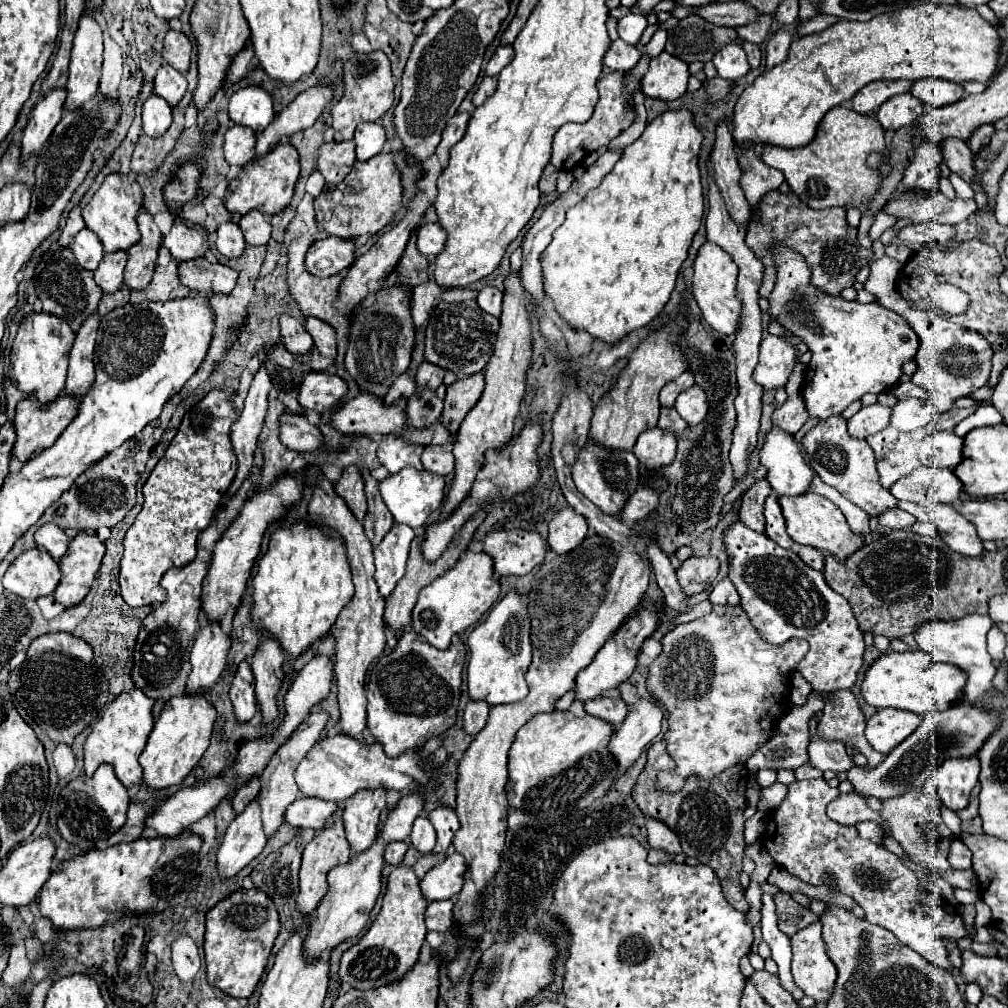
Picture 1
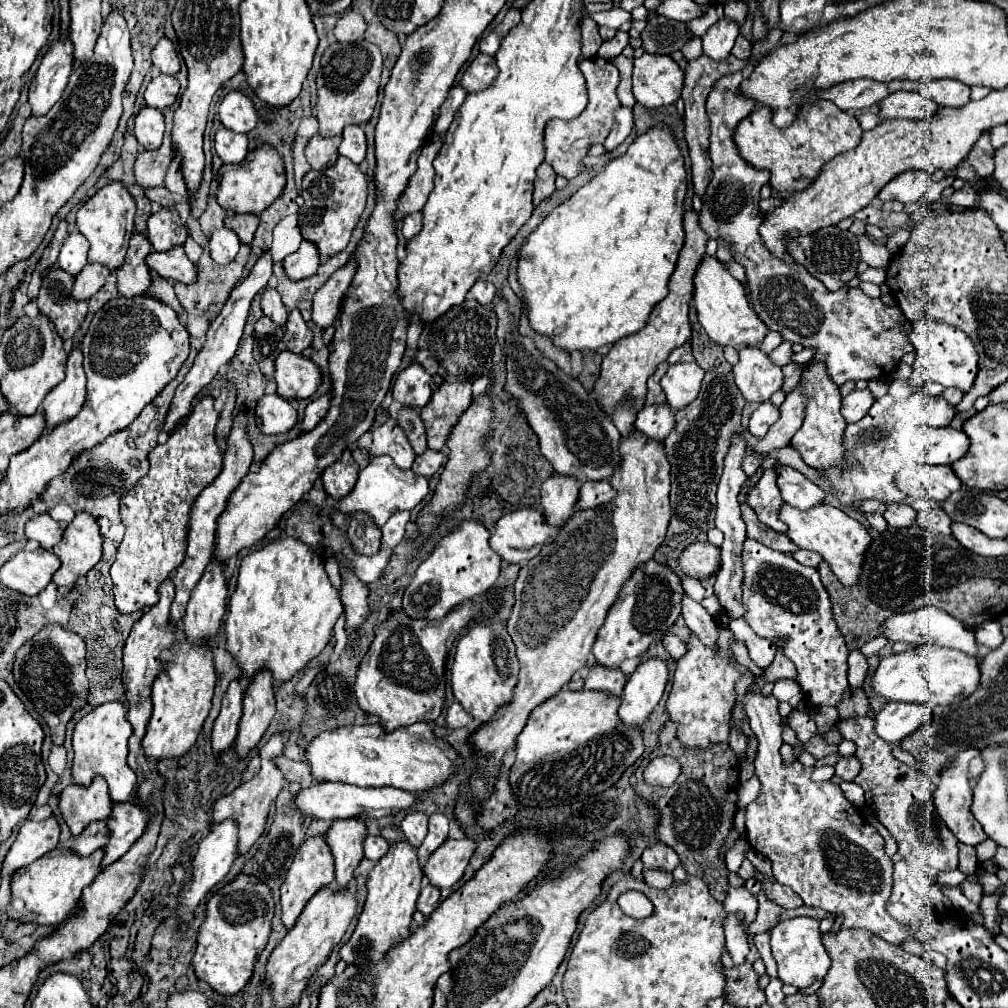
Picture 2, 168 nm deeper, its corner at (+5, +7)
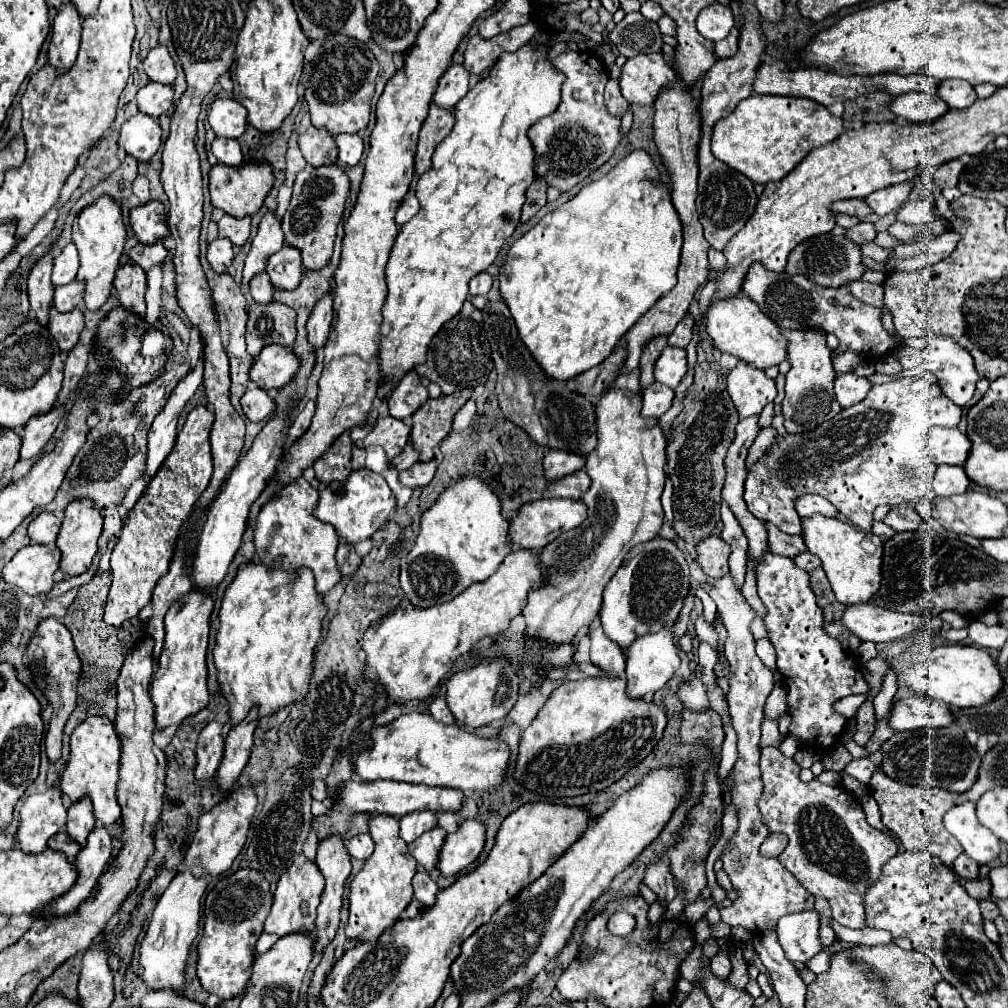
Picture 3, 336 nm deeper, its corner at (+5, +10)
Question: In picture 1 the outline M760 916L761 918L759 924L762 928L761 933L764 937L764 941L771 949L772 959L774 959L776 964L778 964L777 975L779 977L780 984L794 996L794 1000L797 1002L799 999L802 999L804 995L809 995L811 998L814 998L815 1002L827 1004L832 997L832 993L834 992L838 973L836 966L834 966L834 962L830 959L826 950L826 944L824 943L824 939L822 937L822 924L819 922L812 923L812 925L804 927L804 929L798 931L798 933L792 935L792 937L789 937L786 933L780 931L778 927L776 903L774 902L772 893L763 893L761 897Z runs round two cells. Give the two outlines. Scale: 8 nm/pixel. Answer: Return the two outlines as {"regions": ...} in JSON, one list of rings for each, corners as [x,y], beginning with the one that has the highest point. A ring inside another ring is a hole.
{"regions":[[[[763,893],[761,897],[760,908],[760,927],[764,941],[771,949],[771,957],[778,964],[778,977],[780,984],[783,985],[790,994],[794,996],[794,1000],[798,1002],[805,995],[799,989],[791,972],[792,945],[789,935],[780,931],[778,927],[778,919],[776,916],[776,903],[772,893]]],[[[817,922],[804,927],[804,929],[790,937],[793,954],[791,972],[794,982],[806,996],[813,997],[815,1002],[827,1004],[834,992],[838,973],[834,962],[828,956],[822,934],[822,924]]]]}

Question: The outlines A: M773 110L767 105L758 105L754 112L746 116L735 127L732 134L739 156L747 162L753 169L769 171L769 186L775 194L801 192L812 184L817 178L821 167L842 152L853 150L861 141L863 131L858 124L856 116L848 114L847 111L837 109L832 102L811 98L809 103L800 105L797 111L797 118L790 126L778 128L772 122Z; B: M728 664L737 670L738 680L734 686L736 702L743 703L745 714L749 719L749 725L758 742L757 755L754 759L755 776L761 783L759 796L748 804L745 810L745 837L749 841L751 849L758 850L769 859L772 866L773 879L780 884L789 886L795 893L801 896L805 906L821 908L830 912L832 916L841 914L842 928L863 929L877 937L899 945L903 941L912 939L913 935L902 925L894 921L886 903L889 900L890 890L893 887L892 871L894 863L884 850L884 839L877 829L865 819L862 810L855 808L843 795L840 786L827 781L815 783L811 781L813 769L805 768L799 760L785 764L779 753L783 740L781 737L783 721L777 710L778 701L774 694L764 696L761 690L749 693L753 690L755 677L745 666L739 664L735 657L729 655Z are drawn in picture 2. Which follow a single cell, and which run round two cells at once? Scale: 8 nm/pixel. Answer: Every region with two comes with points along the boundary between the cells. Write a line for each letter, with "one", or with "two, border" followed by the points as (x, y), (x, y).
A: one
B: one

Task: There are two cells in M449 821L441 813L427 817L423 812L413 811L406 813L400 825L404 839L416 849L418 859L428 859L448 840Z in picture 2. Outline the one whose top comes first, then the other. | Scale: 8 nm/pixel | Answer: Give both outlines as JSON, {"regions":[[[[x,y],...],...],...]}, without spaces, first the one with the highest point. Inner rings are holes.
{"regions":[[[[413,811],[406,813],[405,818],[400,822],[404,839],[414,849],[421,846],[423,839],[428,832],[428,817],[423,812]]],[[[441,813],[428,816],[428,832],[421,846],[416,848],[418,859],[428,859],[441,844],[448,840],[450,820]]]]}

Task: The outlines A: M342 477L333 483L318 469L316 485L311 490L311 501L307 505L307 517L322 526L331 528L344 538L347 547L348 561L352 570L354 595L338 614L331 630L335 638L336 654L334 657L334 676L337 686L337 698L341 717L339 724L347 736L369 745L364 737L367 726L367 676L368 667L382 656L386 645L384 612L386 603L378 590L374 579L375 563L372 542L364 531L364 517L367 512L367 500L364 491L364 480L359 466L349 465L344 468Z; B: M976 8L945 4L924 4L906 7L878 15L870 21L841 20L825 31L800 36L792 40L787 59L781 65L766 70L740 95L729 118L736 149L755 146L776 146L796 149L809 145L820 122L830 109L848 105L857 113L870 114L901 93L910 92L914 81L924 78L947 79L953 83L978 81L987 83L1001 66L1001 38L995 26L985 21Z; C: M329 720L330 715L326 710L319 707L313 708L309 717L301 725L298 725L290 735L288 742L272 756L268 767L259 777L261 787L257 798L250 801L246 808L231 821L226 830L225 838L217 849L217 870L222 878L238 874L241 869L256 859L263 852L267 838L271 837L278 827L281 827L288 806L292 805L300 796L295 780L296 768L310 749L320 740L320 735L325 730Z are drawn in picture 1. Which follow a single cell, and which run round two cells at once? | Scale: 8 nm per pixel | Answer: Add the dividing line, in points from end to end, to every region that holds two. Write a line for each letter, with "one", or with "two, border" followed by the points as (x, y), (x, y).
A: two, border (335, 483), (334, 490), (343, 499), (349, 510), (362, 522)
B: two, border (913, 81), (901, 78), (873, 80), (866, 84), (848, 104)
C: two, border (257, 797), (260, 801), (262, 827), (267, 837)

